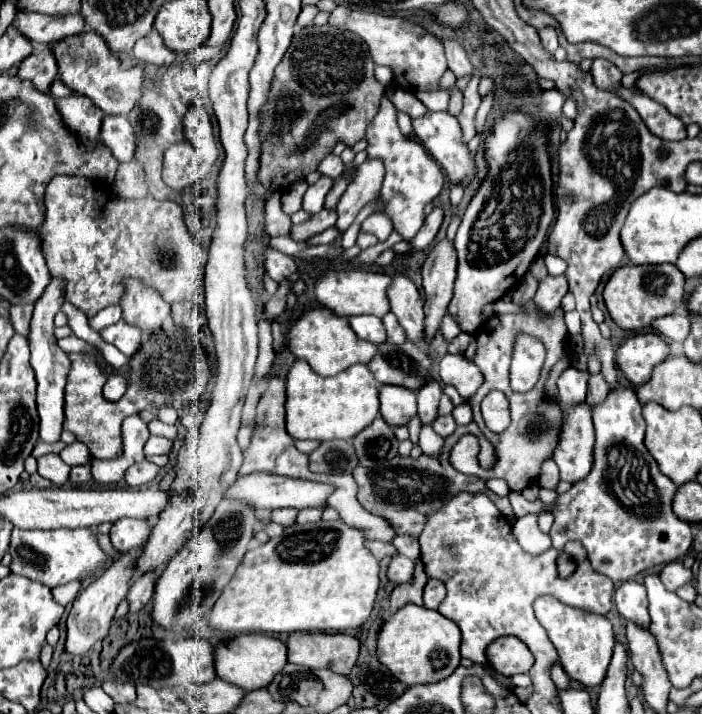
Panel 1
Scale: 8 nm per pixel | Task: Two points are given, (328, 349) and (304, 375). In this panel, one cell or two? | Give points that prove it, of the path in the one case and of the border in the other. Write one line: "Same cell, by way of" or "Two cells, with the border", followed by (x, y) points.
Two cells, with the border (297, 359), (308, 362), (310, 368), (316, 374), (323, 377), (336, 376), (336, 374), (347, 370), (350, 366), (359, 363), (367, 365)

